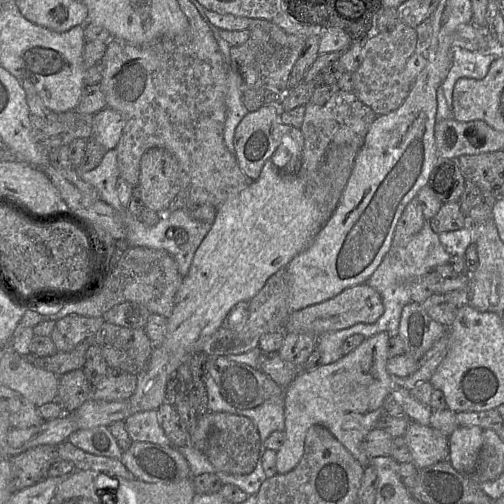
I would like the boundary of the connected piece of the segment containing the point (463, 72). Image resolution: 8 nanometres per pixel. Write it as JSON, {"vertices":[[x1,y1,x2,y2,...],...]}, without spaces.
{"vertices":[[456,47,452,51,452,64,449,73,441,87,450,110,453,109,453,89,460,78,481,80,485,78,496,54,482,54,478,51,469,51]]}

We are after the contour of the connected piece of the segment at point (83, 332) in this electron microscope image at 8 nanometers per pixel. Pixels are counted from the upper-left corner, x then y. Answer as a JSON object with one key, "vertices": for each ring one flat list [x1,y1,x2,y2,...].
{"vertices":[[70,314,56,321,51,339,58,352,69,352,88,338,92,338,104,323,102,317]]}

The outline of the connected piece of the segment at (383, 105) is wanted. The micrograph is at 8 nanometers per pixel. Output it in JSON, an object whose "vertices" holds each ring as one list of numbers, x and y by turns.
{"vertices":[[400,21,391,31,381,32,365,39,362,63,352,73,352,92,376,115,385,115,397,110,408,97,413,84,404,79,407,60,418,50,419,41,416,30]]}

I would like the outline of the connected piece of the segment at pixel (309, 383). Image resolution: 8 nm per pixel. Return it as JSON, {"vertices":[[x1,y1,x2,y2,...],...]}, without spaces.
{"vertices":[[380,332,366,338,357,348,343,355,339,360,320,365,313,370,301,371,284,388,285,441,276,452,277,474,286,474,294,469,304,453,304,442,308,429,313,425,321,425,352,454,364,468,369,466,370,459,362,449,367,434,375,428,377,421,384,414,385,399,393,393,391,375,386,370,388,343,390,334]]}

